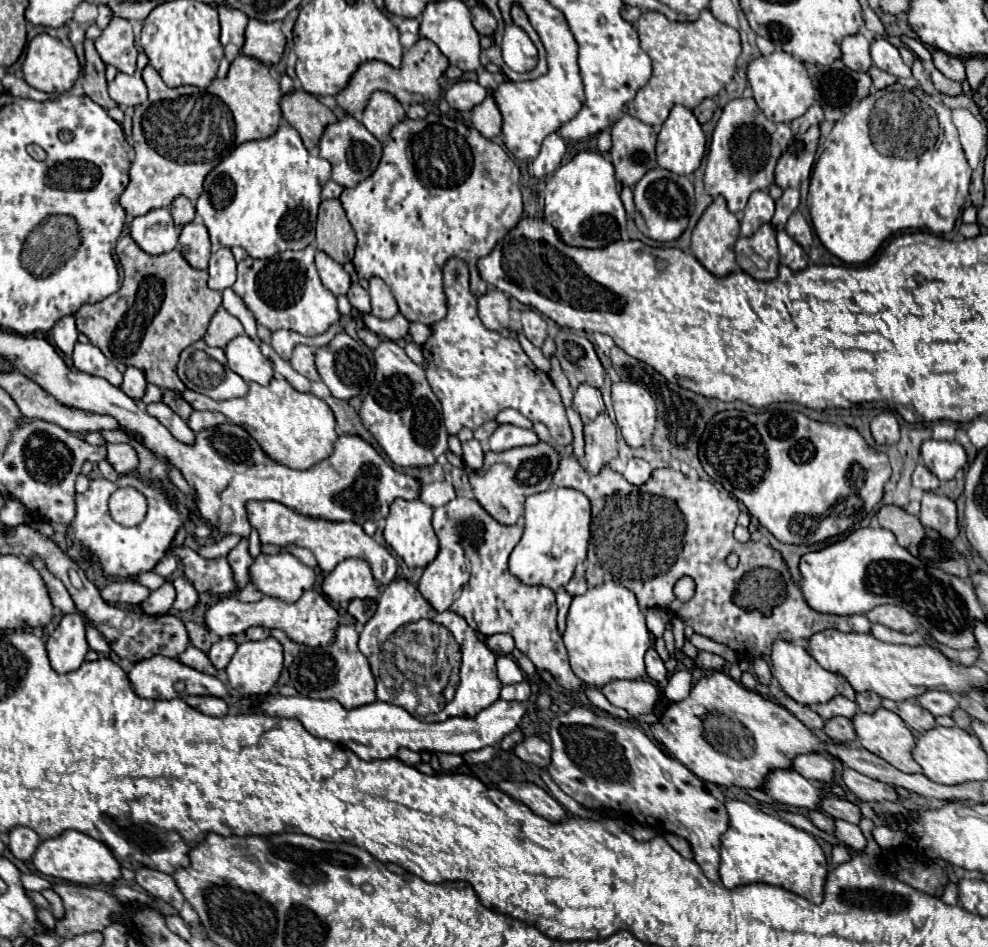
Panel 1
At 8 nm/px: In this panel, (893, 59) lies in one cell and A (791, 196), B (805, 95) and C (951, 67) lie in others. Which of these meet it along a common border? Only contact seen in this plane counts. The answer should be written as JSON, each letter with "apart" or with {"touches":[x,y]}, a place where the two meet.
{"A":"apart","B":"apart","C":"apart"}

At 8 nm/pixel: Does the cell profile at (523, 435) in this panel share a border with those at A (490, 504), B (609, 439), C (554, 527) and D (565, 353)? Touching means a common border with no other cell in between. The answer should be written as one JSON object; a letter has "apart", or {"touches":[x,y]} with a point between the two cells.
{"A":{"touches":[511,447]},"B":"apart","C":"apart","D":"apart"}

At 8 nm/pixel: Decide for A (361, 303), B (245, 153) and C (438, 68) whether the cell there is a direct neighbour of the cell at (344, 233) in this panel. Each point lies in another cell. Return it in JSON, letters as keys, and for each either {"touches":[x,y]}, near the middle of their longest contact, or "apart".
{"A":"apart","B":{"touches":[316,221]},"C":"apart"}

